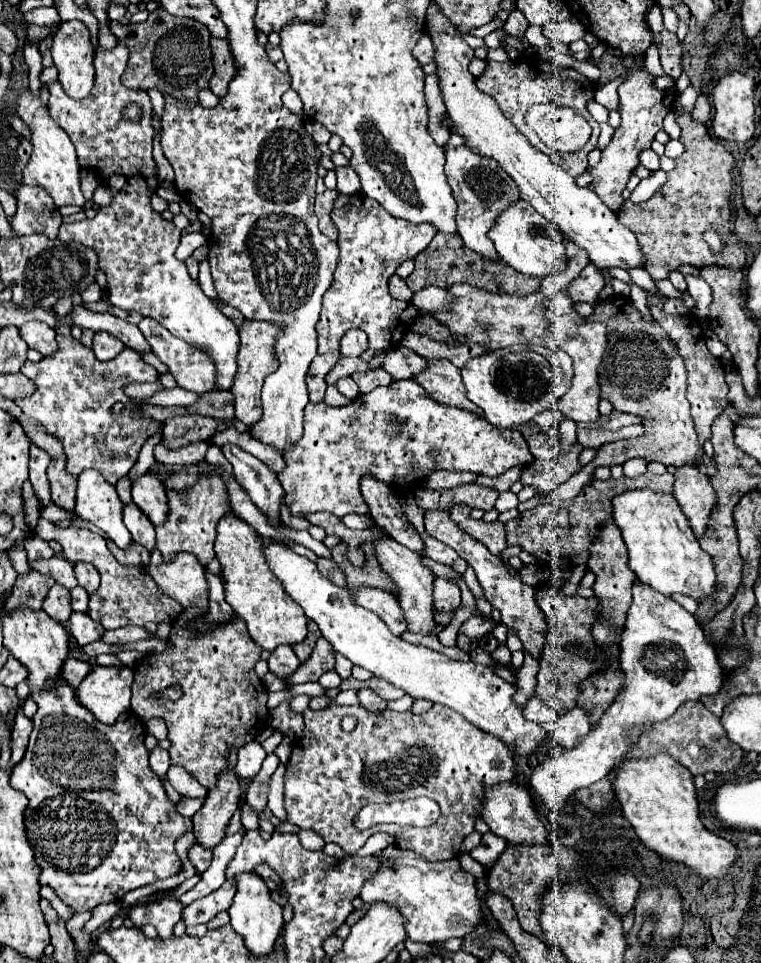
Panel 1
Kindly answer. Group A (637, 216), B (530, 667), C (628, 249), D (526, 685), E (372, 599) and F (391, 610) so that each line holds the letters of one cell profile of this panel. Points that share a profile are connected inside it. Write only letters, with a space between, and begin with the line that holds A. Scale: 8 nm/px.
A
B D
C
E F

